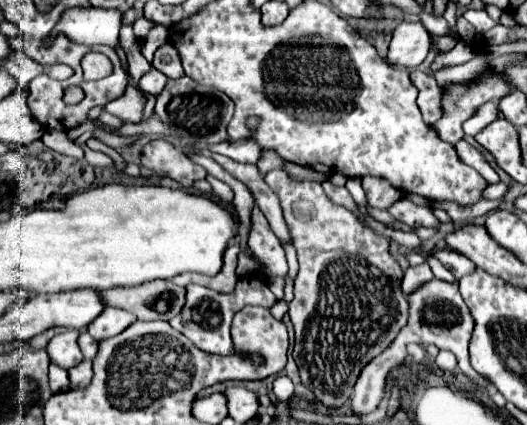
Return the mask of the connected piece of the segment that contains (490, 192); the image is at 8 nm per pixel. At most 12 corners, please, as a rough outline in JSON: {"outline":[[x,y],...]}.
{"outline":[[506,183],[488,185],[484,199],[502,199],[508,191]]}

